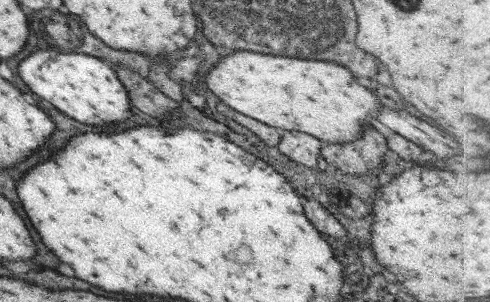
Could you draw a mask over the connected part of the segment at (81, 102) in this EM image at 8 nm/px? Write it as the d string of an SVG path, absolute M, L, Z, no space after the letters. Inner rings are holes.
M32 52L18 67L24 83L42 99L50 101L62 113L88 125L110 125L131 117L131 99L128 90L118 79L115 69L104 60L82 52Z

